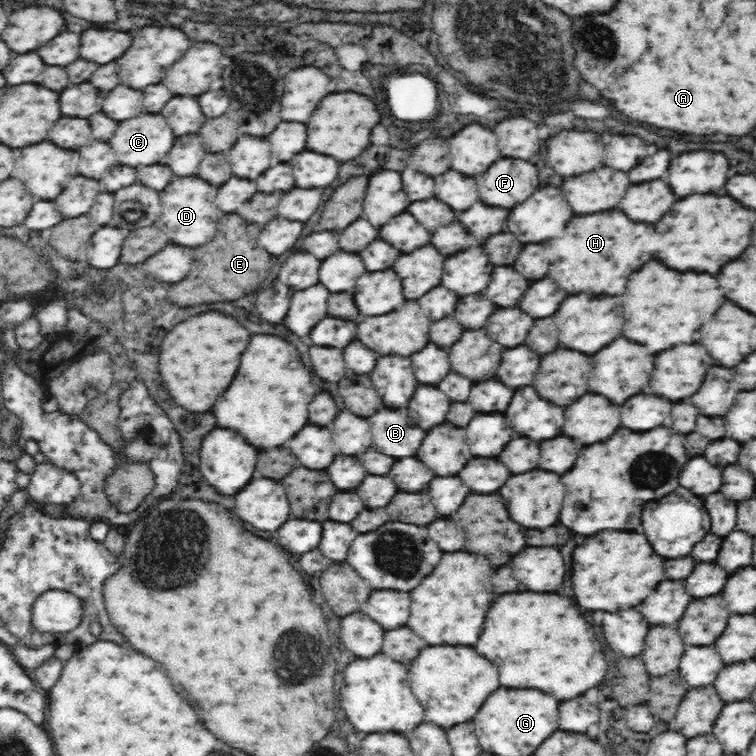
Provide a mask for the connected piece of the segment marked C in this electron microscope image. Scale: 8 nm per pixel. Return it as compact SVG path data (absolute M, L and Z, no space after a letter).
M144 114L120 122L110 146L122 164L150 166L160 162L174 144L174 134L160 114Z

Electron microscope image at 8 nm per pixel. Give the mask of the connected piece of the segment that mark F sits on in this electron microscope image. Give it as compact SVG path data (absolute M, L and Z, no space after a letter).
M502 158L494 162L480 178L476 176L480 200L490 206L512 208L530 198L538 188L538 170L526 160Z

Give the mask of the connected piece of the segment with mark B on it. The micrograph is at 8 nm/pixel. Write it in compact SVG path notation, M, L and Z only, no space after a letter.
M384 408L368 420L378 452L394 458L416 456L426 432L418 426L418 422L414 422L414 418L410 418L406 408Z

